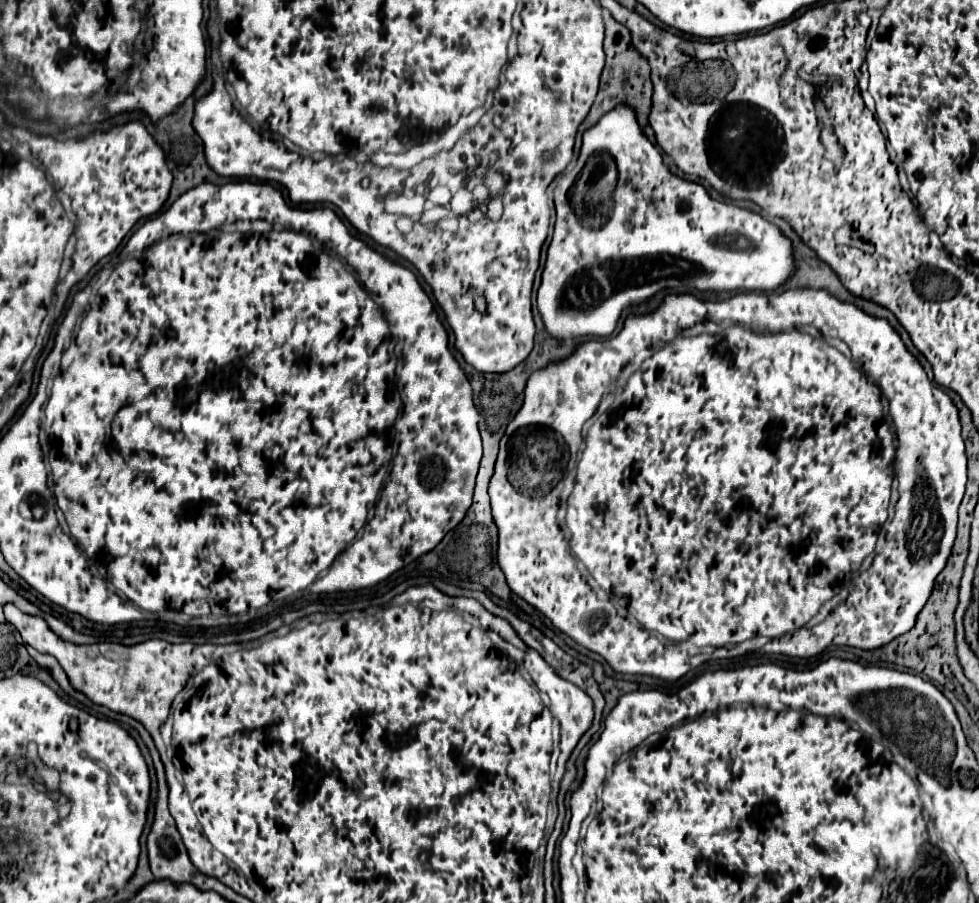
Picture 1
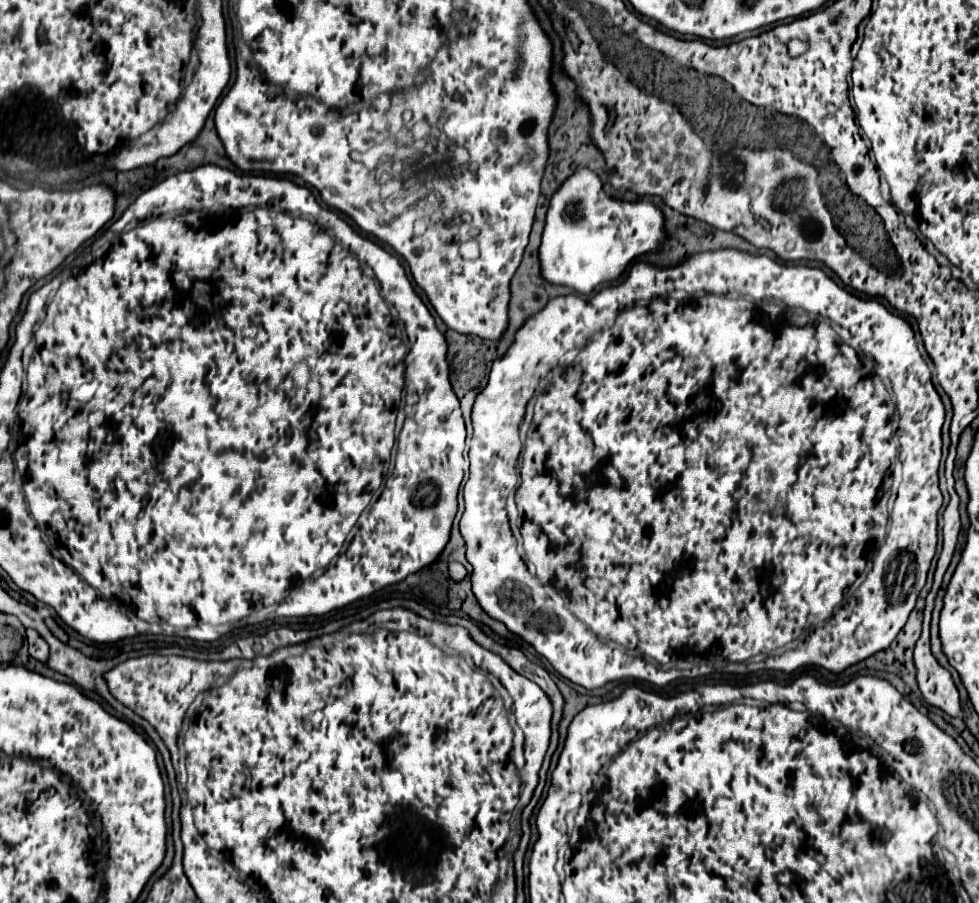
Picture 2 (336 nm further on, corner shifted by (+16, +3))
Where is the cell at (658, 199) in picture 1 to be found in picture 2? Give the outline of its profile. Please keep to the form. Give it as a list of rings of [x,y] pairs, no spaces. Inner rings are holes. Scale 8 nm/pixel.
[[[578,168],[550,198],[540,244],[540,270],[554,286],[568,286],[590,294],[600,282],[616,280],[642,254],[668,248],[664,212],[650,200],[624,202],[604,192],[602,180],[590,168]]]

